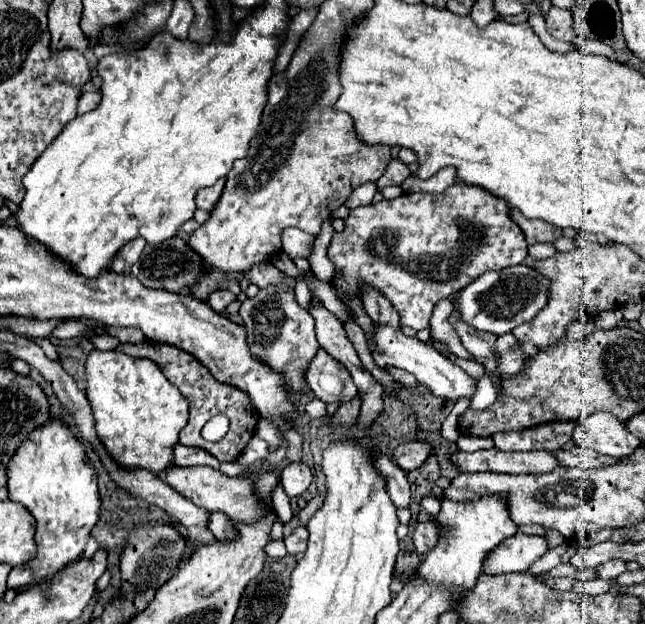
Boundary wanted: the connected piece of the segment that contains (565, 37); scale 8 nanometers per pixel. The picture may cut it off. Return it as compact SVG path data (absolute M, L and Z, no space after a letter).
M553 6L547 12L545 22L547 22L547 32L555 40L563 40L563 42L575 42L577 40L577 32L573 32L573 12Z

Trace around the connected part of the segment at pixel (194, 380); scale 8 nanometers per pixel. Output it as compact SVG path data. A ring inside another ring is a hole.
M141 342L141 344L119 344L117 346L119 352L125 352L129 356L137 356L137 358L149 358L153 362L159 364L159 368L163 370L163 374L179 388L179 392L187 398L189 402L189 422L187 426L181 430L179 434L179 442L185 444L185 446L195 446L195 448L201 448L201 450L207 450L209 454L213 454L219 462L233 462L241 456L241 452L245 450L245 446L249 444L247 436L251 438L255 434L255 426L259 422L259 412L253 408L249 396L245 392L241 392L239 388L233 388L229 384L221 384L217 382L209 370L199 362L195 360L189 352L183 352L175 346L169 346L169 344L161 344L161 342ZM215 414L227 414L227 418L231 420L231 426L229 426L229 432L227 436L221 440L221 442L207 442L201 438L201 428L203 424L215 416Z

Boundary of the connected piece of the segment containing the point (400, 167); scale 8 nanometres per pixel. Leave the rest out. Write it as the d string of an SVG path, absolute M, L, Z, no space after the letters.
M393 158L393 160L389 162L385 174L377 180L377 186L379 186L379 188L391 186L391 184L397 184L397 186L399 186L403 180L409 178L409 174L411 174L411 172L409 172L409 166L403 164L399 158Z

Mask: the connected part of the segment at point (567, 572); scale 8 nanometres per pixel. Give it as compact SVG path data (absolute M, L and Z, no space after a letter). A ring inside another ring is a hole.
M561 564L561 566L557 566L557 568L553 568L551 572L549 572L549 576L571 576L573 580L577 580L577 568L573 566L573 564Z

